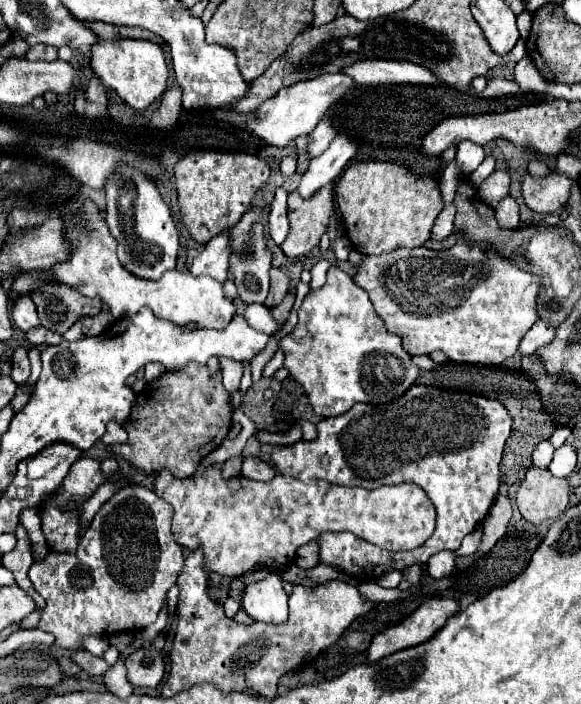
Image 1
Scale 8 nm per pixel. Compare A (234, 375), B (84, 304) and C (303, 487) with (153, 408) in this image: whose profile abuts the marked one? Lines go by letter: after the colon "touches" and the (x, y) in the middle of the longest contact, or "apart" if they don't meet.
A: touches (223, 383)
B: apart
C: touches (173, 474)

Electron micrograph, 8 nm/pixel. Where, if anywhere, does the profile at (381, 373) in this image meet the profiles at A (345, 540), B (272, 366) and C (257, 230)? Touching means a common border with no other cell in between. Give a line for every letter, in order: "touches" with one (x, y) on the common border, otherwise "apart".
A: touches (370, 403)
B: touches (284, 355)
C: apart

